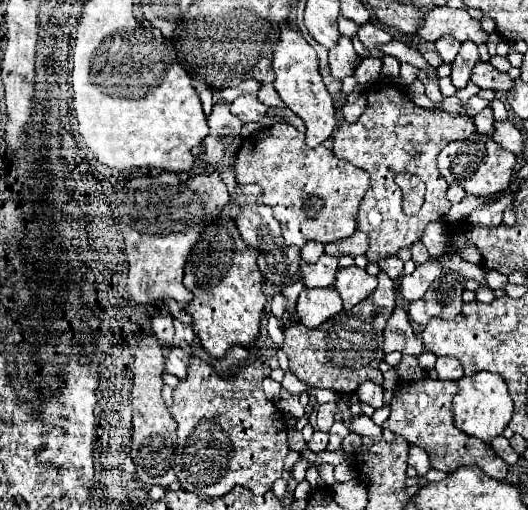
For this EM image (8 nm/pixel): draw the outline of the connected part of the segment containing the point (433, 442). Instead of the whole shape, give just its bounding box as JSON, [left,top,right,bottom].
[383,355,509,479]

